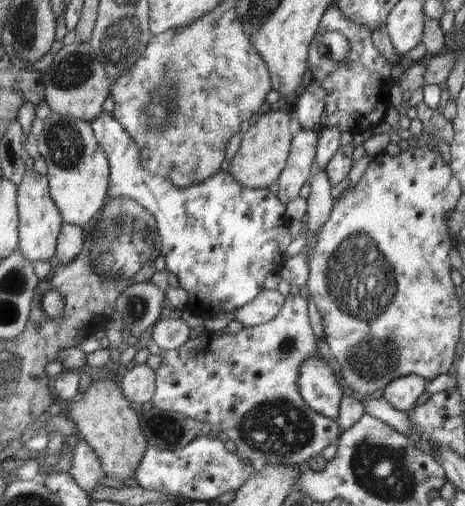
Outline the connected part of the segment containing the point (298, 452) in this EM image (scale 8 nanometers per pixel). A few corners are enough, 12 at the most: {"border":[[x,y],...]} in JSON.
{"border":[[306,298],[162,353],[153,407],[224,431],[258,467],[302,464],[337,420],[298,391]]}

